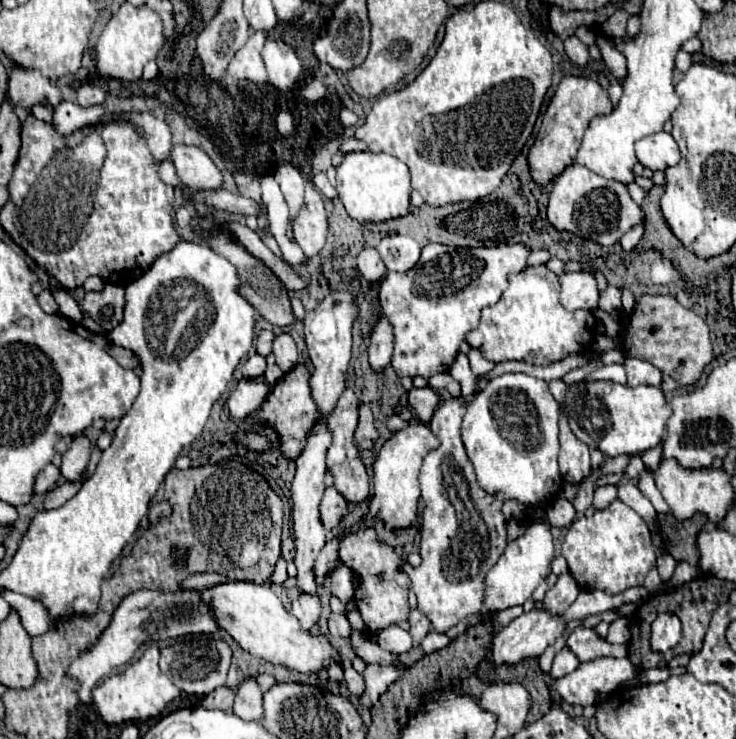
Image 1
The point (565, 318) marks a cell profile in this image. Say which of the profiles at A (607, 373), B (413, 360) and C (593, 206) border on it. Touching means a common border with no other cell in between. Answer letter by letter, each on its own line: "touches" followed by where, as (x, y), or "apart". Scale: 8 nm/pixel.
A: apart
B: touches (495, 302)
C: apart

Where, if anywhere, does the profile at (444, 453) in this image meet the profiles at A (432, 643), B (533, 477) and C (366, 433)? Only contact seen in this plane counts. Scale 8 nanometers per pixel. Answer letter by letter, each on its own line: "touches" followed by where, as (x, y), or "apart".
A: touches (438, 632)
B: touches (470, 461)
C: apart

